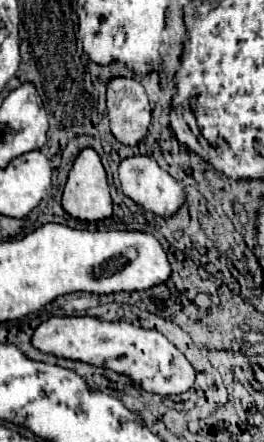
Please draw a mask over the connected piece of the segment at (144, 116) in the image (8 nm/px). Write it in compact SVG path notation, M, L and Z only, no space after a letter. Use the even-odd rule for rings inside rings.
M113 78L107 86L109 128L117 142L135 146L147 136L151 108L141 82L133 78Z

